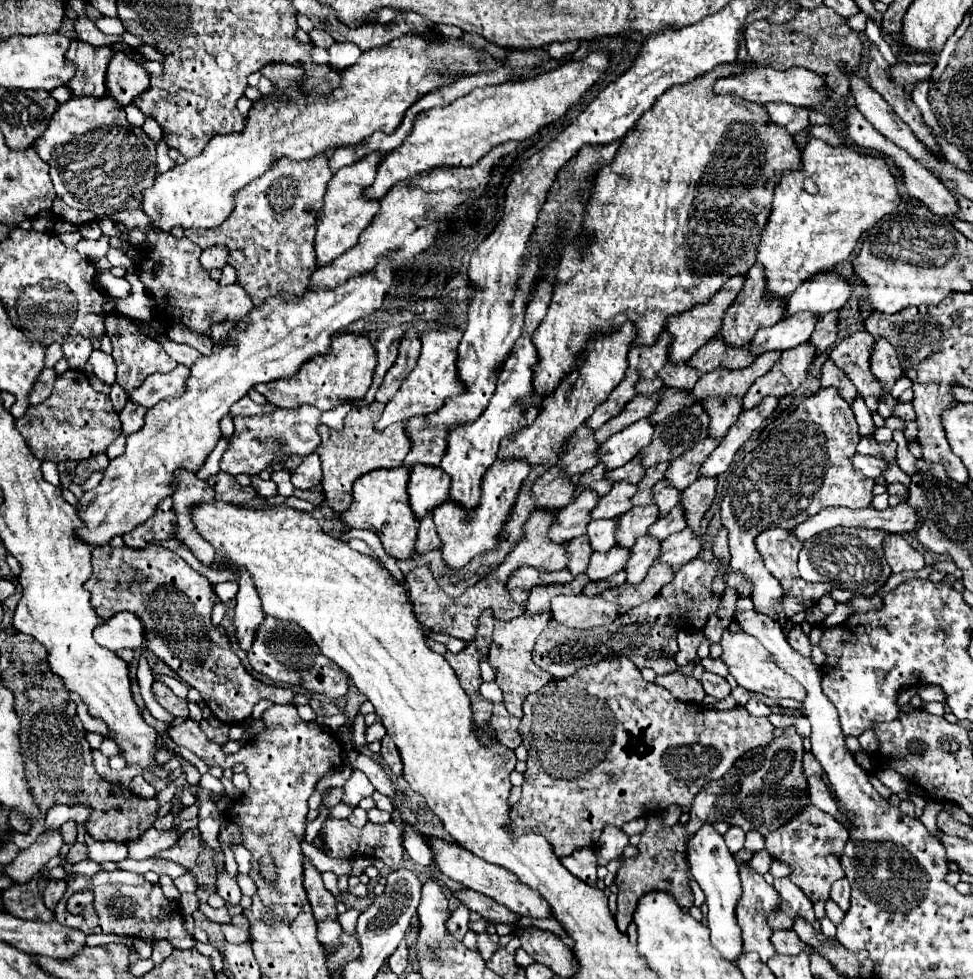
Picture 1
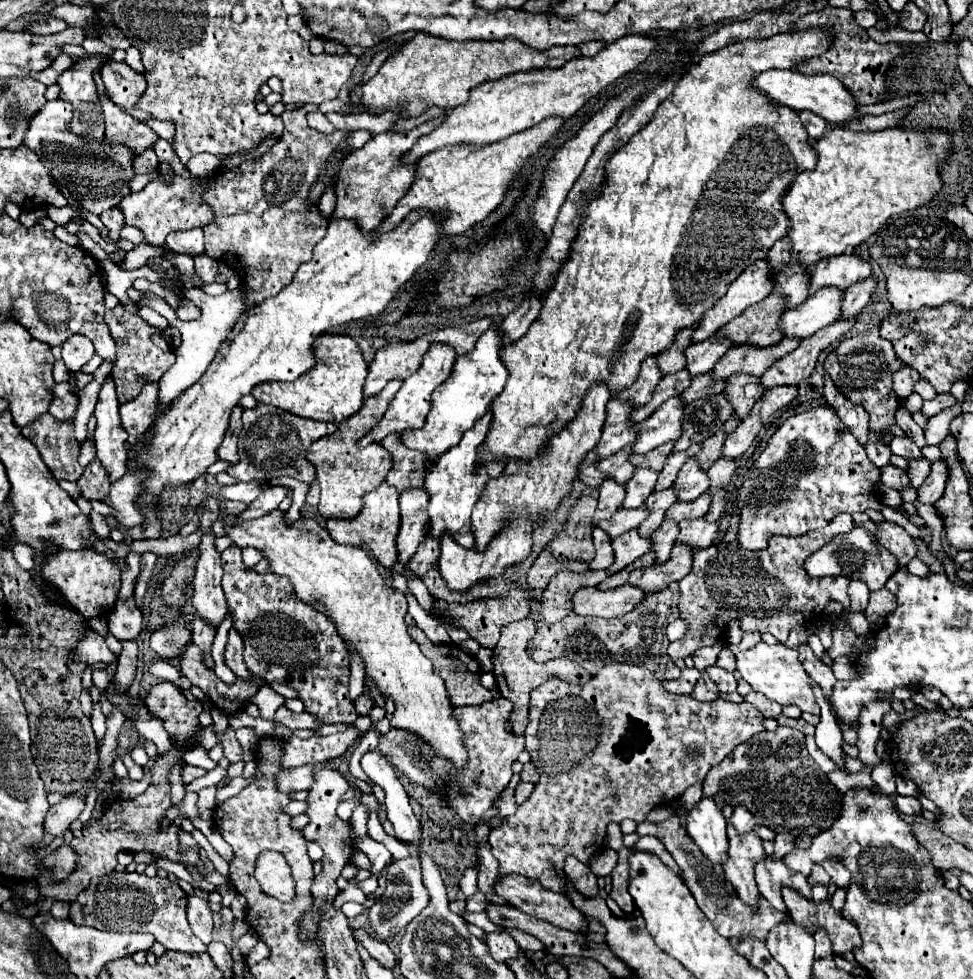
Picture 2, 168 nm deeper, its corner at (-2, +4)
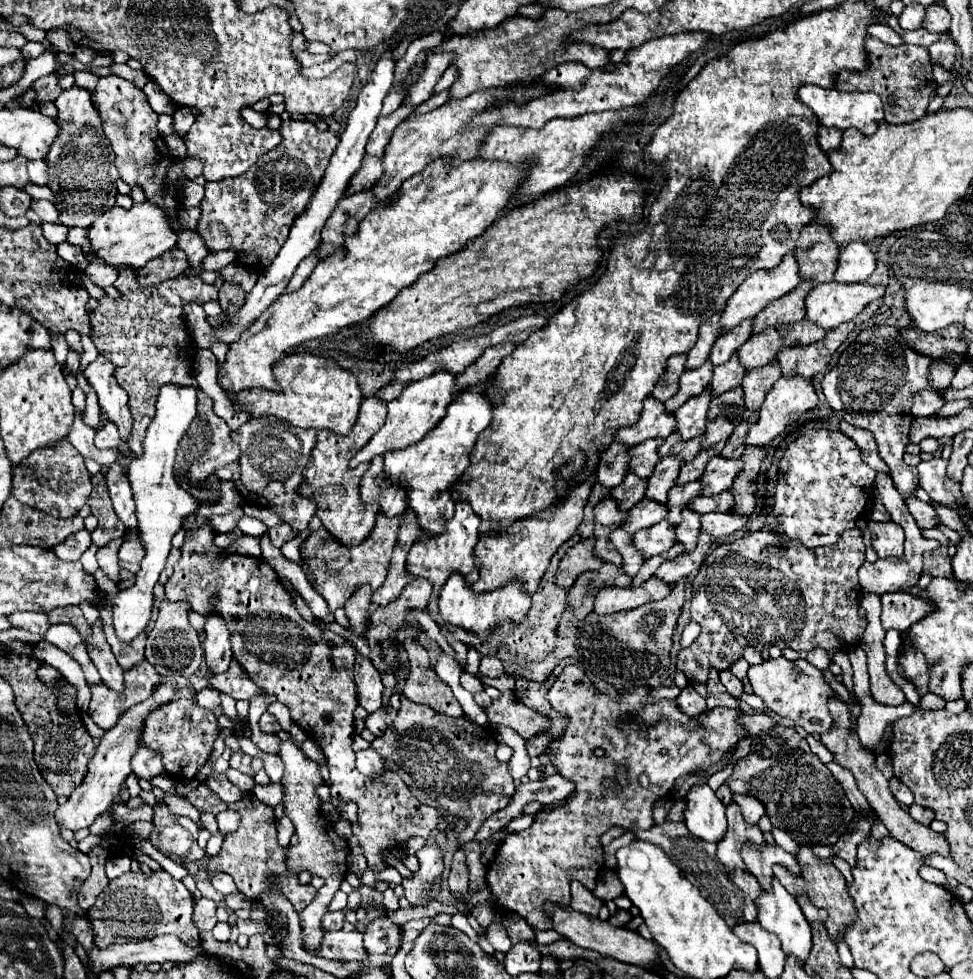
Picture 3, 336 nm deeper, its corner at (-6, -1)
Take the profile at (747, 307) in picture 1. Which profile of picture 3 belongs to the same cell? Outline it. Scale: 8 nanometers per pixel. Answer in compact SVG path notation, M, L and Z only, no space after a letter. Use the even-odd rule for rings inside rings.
M810 223L800 231L800 239L796 245L798 265L802 279L812 279L814 285L832 281L836 273L836 257L840 249L832 237L828 237L828 229L822 225Z

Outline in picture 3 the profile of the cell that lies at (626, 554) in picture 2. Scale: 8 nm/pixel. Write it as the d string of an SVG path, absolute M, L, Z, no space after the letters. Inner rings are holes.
M664 519L648 529L642 529L640 533L634 533L634 543L644 553L646 559L652 555L660 555L676 543L674 525L668 519Z

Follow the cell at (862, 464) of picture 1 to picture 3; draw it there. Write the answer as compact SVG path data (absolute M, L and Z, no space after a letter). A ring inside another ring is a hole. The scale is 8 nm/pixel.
M908 499L906 505L908 505L908 509L910 509L910 513L916 519L920 529L934 529L934 527L942 525L942 521L938 519L936 511L930 505L926 505L926 503L918 501L918 499Z

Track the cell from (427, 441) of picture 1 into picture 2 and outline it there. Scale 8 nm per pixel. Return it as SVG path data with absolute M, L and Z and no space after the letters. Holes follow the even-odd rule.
M394 432L392 436L386 436L382 440L382 446L390 452L394 460L394 466L388 472L386 482L394 486L398 492L406 488L422 488L428 460L424 460L424 456L414 456L410 448L404 448L404 444L400 444L398 432Z

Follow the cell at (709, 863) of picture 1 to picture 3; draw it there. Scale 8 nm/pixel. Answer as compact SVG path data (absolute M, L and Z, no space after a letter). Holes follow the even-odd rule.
M694 785L686 793L684 823L696 837L704 841L720 841L726 831L726 807L708 785Z

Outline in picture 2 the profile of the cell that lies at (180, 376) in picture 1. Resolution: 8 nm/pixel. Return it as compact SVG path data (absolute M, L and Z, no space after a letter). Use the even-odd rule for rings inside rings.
M156 382L144 384L144 388L140 390L140 396L136 396L136 400L120 406L122 426L126 428L126 432L136 438L140 434L144 434L154 424L158 406L160 406L160 402L158 402L158 392L156 392Z

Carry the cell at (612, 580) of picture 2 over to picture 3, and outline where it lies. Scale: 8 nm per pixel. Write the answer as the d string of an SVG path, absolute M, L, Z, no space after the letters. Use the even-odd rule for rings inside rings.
M664 552L660 555L656 555L656 557L652 557L650 561L646 561L646 563L644 563L644 567L640 569L640 573L634 577L632 587L638 587L638 585L642 585L644 581L648 581L648 577L650 577L650 575L654 575L654 569L656 569L656 567L658 567L662 561L666 561L667 559L667 552Z

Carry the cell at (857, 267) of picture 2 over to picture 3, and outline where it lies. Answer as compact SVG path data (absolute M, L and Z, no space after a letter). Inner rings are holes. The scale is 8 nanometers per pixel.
M852 241L840 251L840 263L834 273L838 283L864 283L876 267L876 257L866 243Z

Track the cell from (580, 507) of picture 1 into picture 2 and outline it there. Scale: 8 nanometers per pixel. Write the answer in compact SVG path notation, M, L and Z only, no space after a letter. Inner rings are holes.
M606 478L604 484L600 484L600 496L598 496L598 506L596 506L596 514L594 514L594 524L612 516L618 510L624 494L626 494L624 486L616 484L612 478Z

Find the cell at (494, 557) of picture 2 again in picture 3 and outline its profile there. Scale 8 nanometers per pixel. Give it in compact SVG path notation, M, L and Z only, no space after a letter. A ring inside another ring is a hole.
M452 573L450 579L446 581L446 585L440 591L440 615L442 621L454 627L462 627L464 631L470 631L474 635L478 635L482 641L488 639L488 635L494 631L496 625L500 625L502 621L508 623L522 623L530 611L530 597L526 593L522 593L522 585L518 581L512 581L508 585L504 585L498 591L492 593L482 593L482 595L474 595L470 591L470 587L466 585L466 581L458 575Z

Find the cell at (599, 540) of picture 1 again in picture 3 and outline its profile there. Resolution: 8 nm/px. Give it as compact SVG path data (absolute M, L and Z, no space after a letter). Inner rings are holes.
M648 501L648 503L638 503L628 511L628 521L622 527L624 531L628 531L630 535L634 535L640 529L648 529L654 523L666 519L668 515L668 507L664 503L656 503L656 501Z

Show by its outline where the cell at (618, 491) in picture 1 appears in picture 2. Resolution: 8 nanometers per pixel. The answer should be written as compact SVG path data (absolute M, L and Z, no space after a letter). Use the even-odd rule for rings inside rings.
M636 468L632 480L626 484L626 498L622 500L620 508L640 508L644 500L650 496L656 478L658 472L652 472L648 468Z

